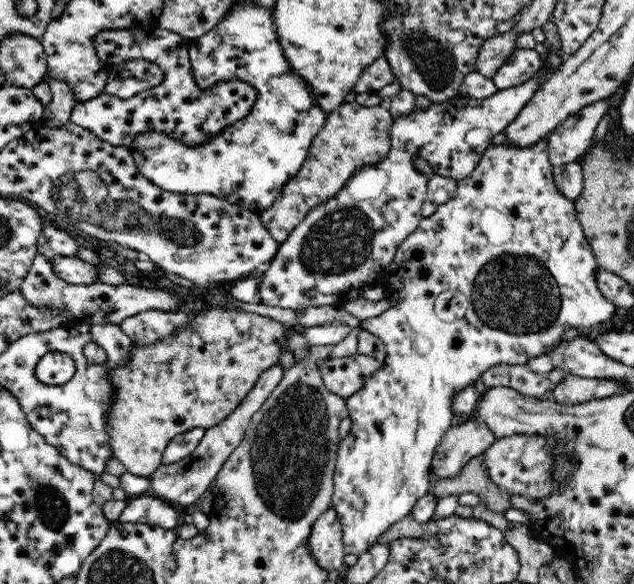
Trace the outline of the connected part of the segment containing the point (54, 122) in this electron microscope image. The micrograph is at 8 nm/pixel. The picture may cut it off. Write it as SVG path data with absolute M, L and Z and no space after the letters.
M56 77L47 79L52 91L52 100L45 107L43 116L37 125L60 128L60 125L70 121L72 109L77 105L76 95L72 93L72 87L68 83Z

